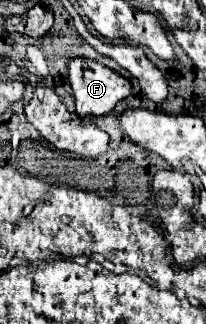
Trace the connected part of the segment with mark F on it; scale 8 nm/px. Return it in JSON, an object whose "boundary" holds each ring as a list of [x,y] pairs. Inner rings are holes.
{"boundary":[[[82,56],[70,58],[70,62],[68,62],[68,82],[70,82],[72,92],[74,92],[76,114],[80,114],[80,116],[88,116],[88,114],[104,116],[104,114],[112,112],[116,102],[126,98],[130,94],[130,88],[132,88],[130,80],[126,80],[118,72],[102,66],[100,62],[92,60],[92,58],[82,58]]]}

